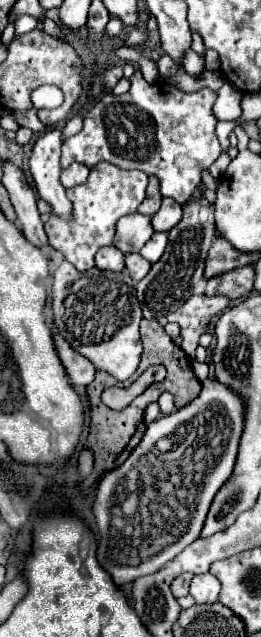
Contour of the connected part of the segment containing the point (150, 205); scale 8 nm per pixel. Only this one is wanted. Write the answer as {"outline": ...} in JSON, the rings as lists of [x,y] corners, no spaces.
{"outline":[[[150,176],[148,190],[146,190],[146,198],[144,198],[144,202],[138,206],[138,212],[144,214],[144,216],[152,216],[154,212],[158,212],[160,200],[162,200],[162,194],[160,194],[160,182],[158,182],[158,178]]]}

